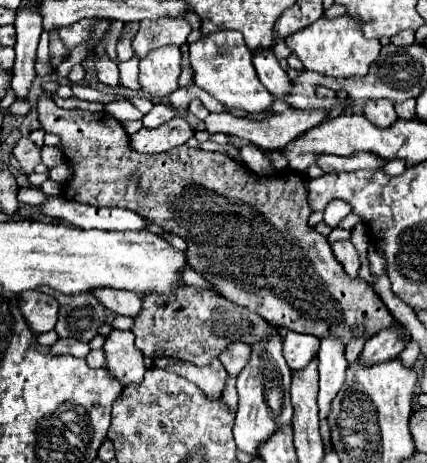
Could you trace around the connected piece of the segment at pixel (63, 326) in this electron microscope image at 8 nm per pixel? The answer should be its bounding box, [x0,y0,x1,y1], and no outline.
[40,288,106,340]

